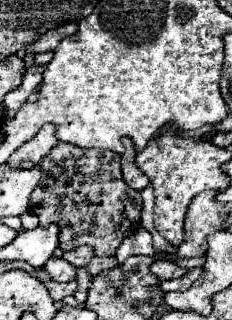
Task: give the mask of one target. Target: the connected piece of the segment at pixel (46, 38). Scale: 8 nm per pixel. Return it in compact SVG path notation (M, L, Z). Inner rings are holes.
M65 24L65 26L59 26L59 28L55 28L55 30L49 30L49 32L45 32L35 44L31 44L31 46L27 46L25 50L27 52L47 52L47 50L55 50L57 48L57 44L65 38L65 36L71 36L71 34L75 34L77 32L77 24Z

